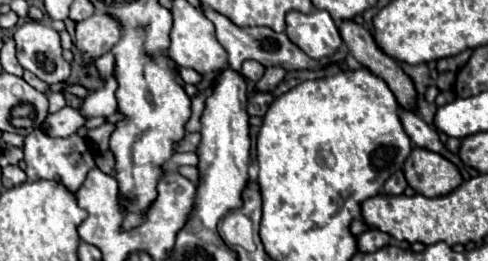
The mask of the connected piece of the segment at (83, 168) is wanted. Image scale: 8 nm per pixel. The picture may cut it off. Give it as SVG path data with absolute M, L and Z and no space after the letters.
M36 128L36 130L32 130L32 134L28 134L24 138L22 150L24 150L24 162L26 162L24 172L26 172L28 180L54 180L56 178L72 194L78 192L86 174L90 172L90 168L94 168L94 156L92 156L86 140L80 138L78 134L72 134L68 138L52 138L48 134L44 134L40 128Z

